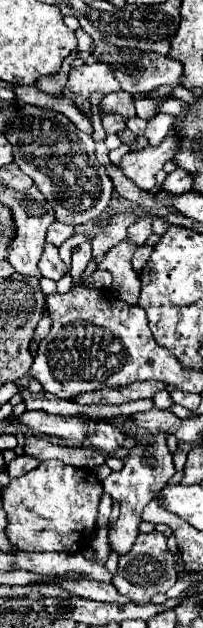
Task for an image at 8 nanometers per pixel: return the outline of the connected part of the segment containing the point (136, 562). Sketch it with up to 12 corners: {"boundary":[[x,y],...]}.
{"boundary":[[139,535],[111,579],[137,603],[175,585],[165,535]]}

